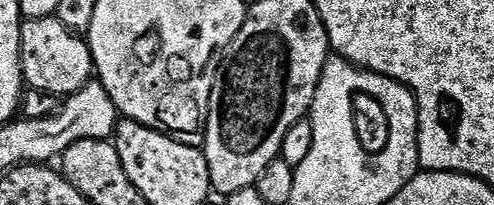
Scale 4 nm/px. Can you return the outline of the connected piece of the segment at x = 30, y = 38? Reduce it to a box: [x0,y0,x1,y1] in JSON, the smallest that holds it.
[20,16,94,99]

